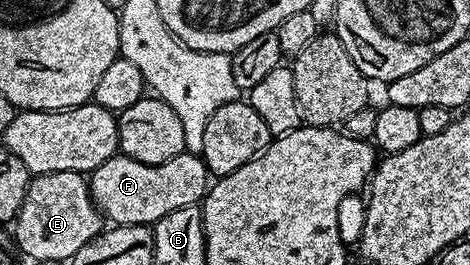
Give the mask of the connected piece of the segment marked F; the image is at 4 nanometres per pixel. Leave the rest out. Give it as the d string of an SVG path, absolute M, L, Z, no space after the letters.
M187 151L162 164L144 164L130 156L118 154L95 169L88 177L88 182L97 211L110 225L152 226L175 210L200 205L210 187L211 173L200 155Z

